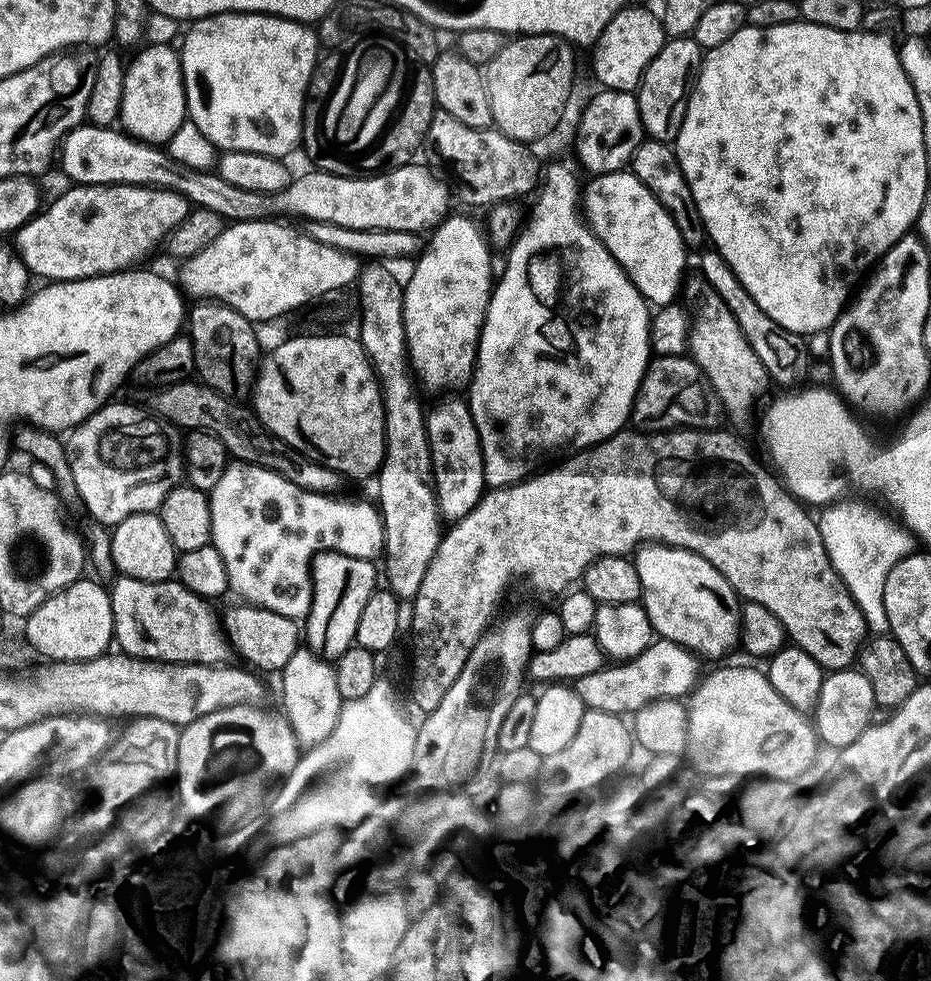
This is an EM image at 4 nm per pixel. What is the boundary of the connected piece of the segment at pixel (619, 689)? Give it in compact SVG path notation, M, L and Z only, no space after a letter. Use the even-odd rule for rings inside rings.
M656 638L646 650L642 650L631 660L616 662L611 665L613 668L605 666L594 674L586 674L581 680L575 681L574 687L582 698L585 709L597 708L615 716L634 714L642 706L655 700L687 697L696 687L701 675L696 663L697 657L681 644Z

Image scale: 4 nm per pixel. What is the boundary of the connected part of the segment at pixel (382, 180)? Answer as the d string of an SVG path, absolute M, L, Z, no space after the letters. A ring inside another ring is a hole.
M413 162L411 164L404 164L401 168L393 168L391 170L381 171L379 174L373 174L370 176L357 176L355 178L346 176L343 174L337 174L335 176L332 170L311 170L305 176L300 176L289 182L283 191L269 195L267 197L268 204L272 211L276 212L288 212L294 216L304 216L305 221L309 220L321 220L322 222L334 222L338 226L346 226L347 228L385 228L386 230L406 230L407 232L415 232L417 234L423 233L423 228L427 230L435 229L436 225L441 220L445 219L449 215L450 209L448 209L448 188L440 180L435 180L430 173L424 168L419 168L419 163Z

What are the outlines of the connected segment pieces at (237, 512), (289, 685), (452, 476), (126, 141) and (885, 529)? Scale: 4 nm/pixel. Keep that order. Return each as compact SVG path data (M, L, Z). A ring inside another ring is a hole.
M229 463L228 469L218 478L218 486L214 486L209 495L210 522L212 523L211 543L222 554L222 562L226 562L229 589L237 592L241 601L255 604L257 608L274 610L274 614L282 614L297 622L303 621L311 609L312 602L312 559L319 552L339 552L342 555L358 559L372 560L381 555L384 546L384 522L375 503L367 504L364 500L339 500L336 494L311 492L308 488L300 488L294 482L282 478L277 472L259 468L253 464Z
M308 648L297 649L280 671L282 712L301 747L309 748L326 740L338 722L343 700L334 674L335 667Z
M444 394L444 396L440 400L440 404L436 404L433 408L430 408L430 411L426 416L426 423L428 425L428 449L432 451L432 483L436 489L436 502L440 505L440 514L441 517L445 521L455 522L460 519L470 511L473 506L480 501L480 497L484 495L486 491L486 485L484 482L484 455L480 453L480 435L478 434L478 430L474 426L474 422L472 421L472 411L468 408L467 399L461 398L460 400L456 396L448 396L452 394Z
M83 124L73 128L61 141L58 164L75 185L81 184L141 184L144 187L167 188L180 192L197 207L214 210L225 220L261 219L264 215L265 195L230 186L217 173L207 171L187 172L170 161L168 154L159 147L136 141L116 128L100 128Z
M833 503L825 507L818 516L822 542L828 551L832 568L847 586L852 601L860 608L865 625L873 633L888 632L888 619L884 605L884 587L890 570L903 556L914 551L914 537L907 528L891 524L872 512L867 512L860 504Z

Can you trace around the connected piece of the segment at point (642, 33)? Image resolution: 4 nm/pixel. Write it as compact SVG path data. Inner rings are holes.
M625 6L610 18L606 30L596 39L592 52L592 68L596 71L595 83L610 92L635 93L640 87L646 66L662 50L666 39L663 19L648 8Z

